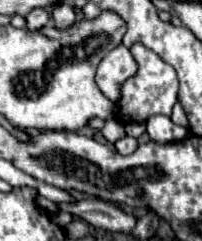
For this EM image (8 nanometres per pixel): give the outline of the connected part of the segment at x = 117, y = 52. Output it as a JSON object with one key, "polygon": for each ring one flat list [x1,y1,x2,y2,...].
{"polygon":[[119,44,117,48,113,48,99,64,97,68,97,86,99,90,113,100,115,104,119,102,119,88,123,86,123,82,127,82,131,76,135,76,137,72,137,64,135,58,131,56,129,48,125,48,123,44]]}

